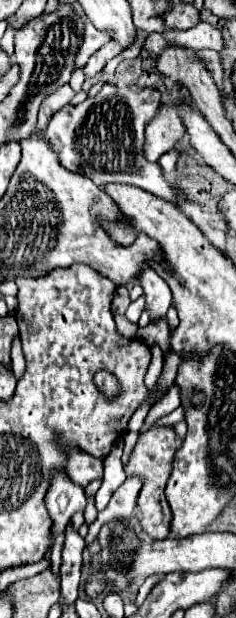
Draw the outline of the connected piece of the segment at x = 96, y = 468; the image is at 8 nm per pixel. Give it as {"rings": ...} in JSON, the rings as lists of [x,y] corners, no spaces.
{"rings":[[[63,445],[63,453],[67,453],[67,465],[65,473],[75,485],[87,487],[93,479],[103,477],[103,459],[95,459],[89,453],[81,453],[81,449],[75,449],[71,445]]]}

